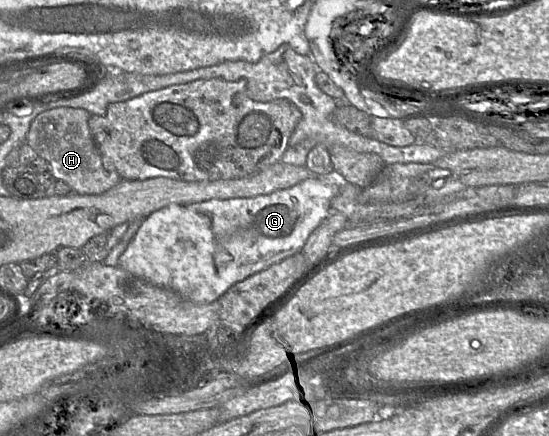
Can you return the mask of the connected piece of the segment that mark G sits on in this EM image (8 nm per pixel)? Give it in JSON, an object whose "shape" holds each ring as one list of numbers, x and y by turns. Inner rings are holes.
{"shape":[[335,172,329,175,315,175,315,177,306,179,290,188,274,191,266,195,258,195,250,198,234,199,211,199,193,204,171,204,151,213,143,222,133,240,128,245,125,252,119,259,119,266,132,273,134,276,142,278,156,286,170,289,182,298,192,301,196,304,209,304,218,300,235,283,246,279,247,277,268,268,269,266,301,252,303,246,311,233,327,217,330,210,332,198,339,193,339,183,346,182]]}

